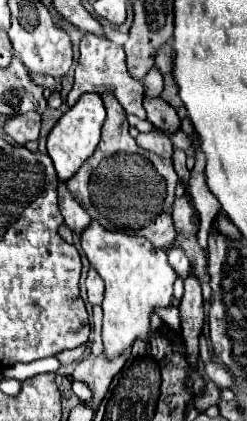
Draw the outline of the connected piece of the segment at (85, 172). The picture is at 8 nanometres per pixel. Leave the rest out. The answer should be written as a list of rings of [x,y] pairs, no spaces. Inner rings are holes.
[[[102,94],[102,100],[108,116],[102,126],[98,148],[68,180],[68,188],[90,218],[98,220],[106,230],[144,236],[156,248],[166,250],[174,244],[174,222],[170,216],[174,190],[178,184],[174,166],[136,144],[136,140],[128,134],[130,126],[126,122],[126,112],[112,94]]]

